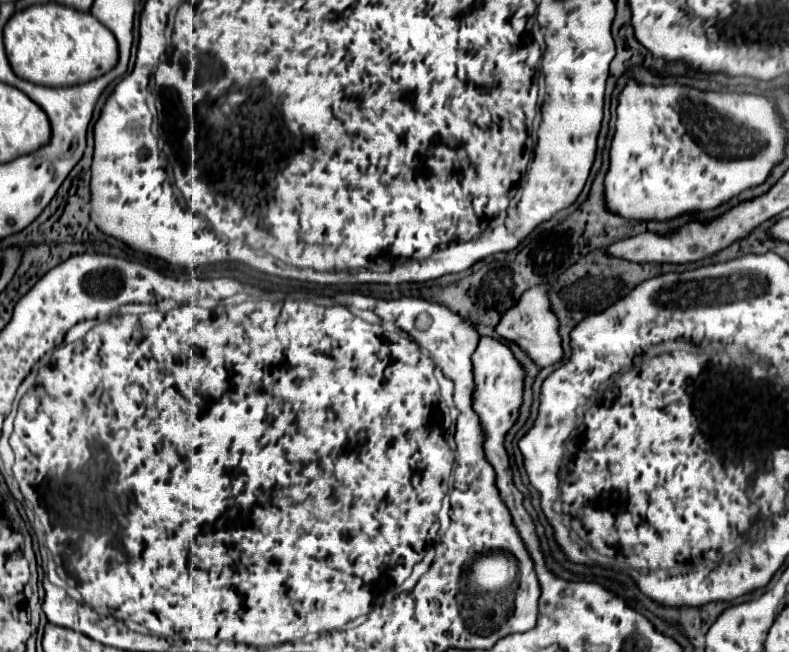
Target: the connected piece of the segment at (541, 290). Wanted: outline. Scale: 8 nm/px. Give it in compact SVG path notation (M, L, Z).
M538 285L538 287L528 289L522 295L522 299L504 313L504 317L500 319L500 323L496 327L496 333L502 339L516 341L540 367L550 367L564 359L562 339L560 339L560 331L558 331L560 321L556 321L556 313L552 313L552 307L548 301L548 289L552 289L552 285Z

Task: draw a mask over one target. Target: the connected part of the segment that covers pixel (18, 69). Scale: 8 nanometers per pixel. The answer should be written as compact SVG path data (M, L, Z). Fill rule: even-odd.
M48 1L44 5L30 5L28 9L14 13L8 25L4 27L4 47L6 47L10 67L20 79L26 79L38 85L50 85L50 87L92 81L108 73L118 61L118 45L110 29L106 29L94 15L60 5L56 1Z

